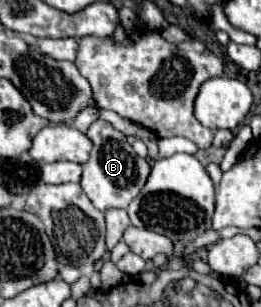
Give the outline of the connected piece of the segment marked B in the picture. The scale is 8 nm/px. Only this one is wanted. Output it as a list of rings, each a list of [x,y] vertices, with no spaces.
[[[96,120],[88,128],[86,136],[94,142],[94,148],[90,152],[90,160],[82,166],[82,190],[100,212],[112,208],[128,208],[128,204],[140,194],[142,186],[146,184],[146,178],[150,176],[150,164],[132,150],[122,132],[118,132],[112,124],[104,120]]]

